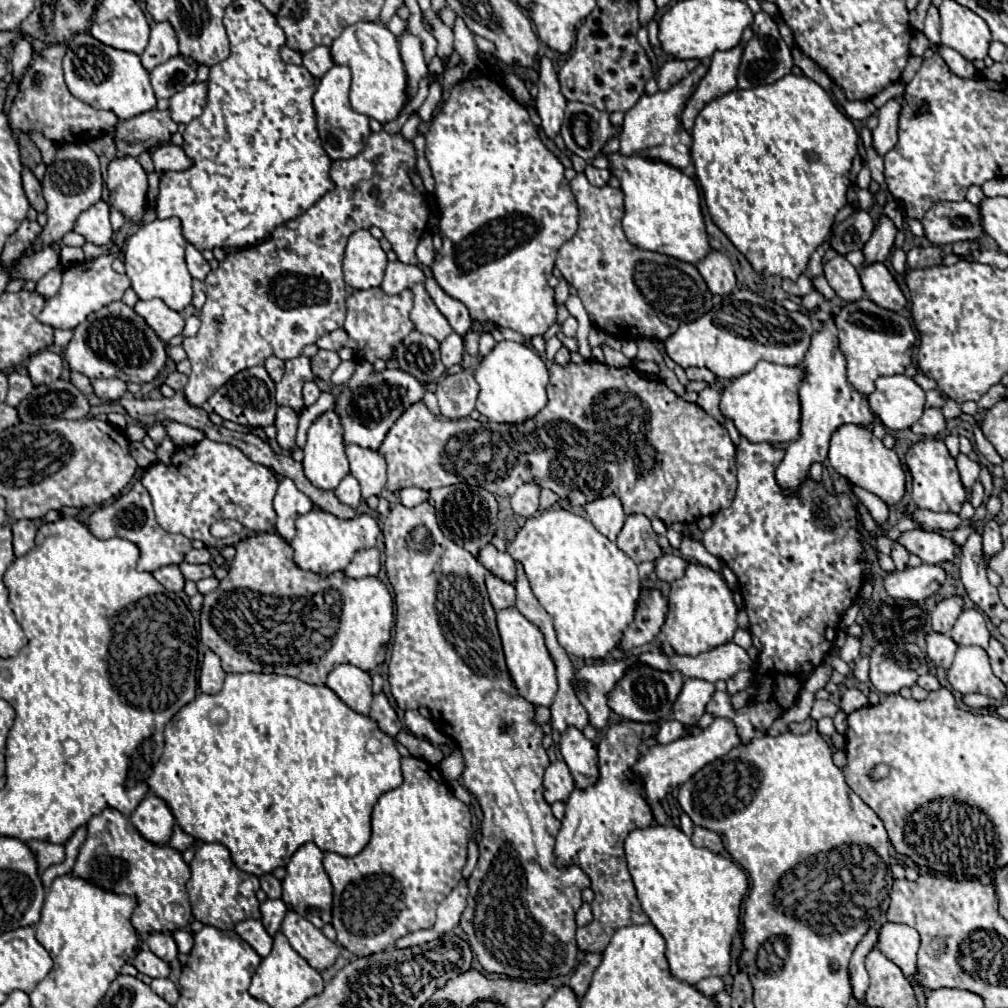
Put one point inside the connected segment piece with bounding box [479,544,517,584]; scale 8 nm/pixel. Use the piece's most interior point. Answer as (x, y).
(501, 564)

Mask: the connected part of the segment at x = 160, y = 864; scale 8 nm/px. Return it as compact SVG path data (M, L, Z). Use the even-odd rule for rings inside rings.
M105 808L101 814L89 820L89 836L79 848L71 874L107 892L135 896L137 906L131 914L131 924L139 934L175 932L185 929L191 920L189 896L185 890L191 872L181 854L171 846L147 842L129 822L129 818L115 808ZM165 906L171 906L167 914Z

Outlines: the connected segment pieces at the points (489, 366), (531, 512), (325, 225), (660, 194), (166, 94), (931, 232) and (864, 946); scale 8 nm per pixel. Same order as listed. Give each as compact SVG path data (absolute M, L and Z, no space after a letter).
M509 340L497 342L495 348L487 356L483 356L473 374L479 384L477 410L491 422L517 424L519 420L535 416L547 404L547 392L545 392L549 384L547 366L541 360L541 356L531 348L527 348L525 344Z
M523 484L517 488L517 492L511 496L511 508L519 516L535 516L539 510L539 492L541 488L537 484Z
M385 130L369 136L363 152L351 160L335 160L331 164L331 180L335 184L323 198L319 198L307 212L299 218L289 220L273 230L273 234L249 248L233 250L219 264L213 276L205 278L207 302L199 312L199 332L183 340L187 358L193 364L189 382L183 390L185 400L191 406L203 406L209 396L213 396L233 374L243 368L263 366L269 356L281 360L291 360L303 354L307 344L315 344L327 332L333 332L345 322L345 282L341 272L341 260L345 252L347 238L361 230L379 226L383 236L393 246L399 260L405 264L417 264L415 248L425 232L429 208L425 202L425 186L415 168L415 148L405 142L401 134L391 136Z
M615 152L609 156L609 162L625 194L623 230L627 240L641 250L653 250L689 264L699 264L711 248L707 242L701 198L695 182L679 168L663 162L649 162L639 156L625 158Z
M175 56L149 72L149 80L157 98L171 98L189 86L195 76L195 68L181 56Z
M967 200L939 202L921 220L927 240L933 246L953 244L959 240L981 240L983 228L979 224L979 208Z
M871 928L867 932L867 936L855 948L851 962L849 962L849 978L851 978L851 986L853 986L853 998L857 1002L865 1000L865 992L869 988L869 976L865 970L865 956L871 948L875 948L875 940L877 940L877 930Z

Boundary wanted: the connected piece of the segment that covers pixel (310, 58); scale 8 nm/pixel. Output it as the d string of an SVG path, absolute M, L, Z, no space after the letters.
M319 46L319 48L313 48L311 52L303 54L303 66L305 66L315 78L321 78L321 76L333 66L329 48Z

